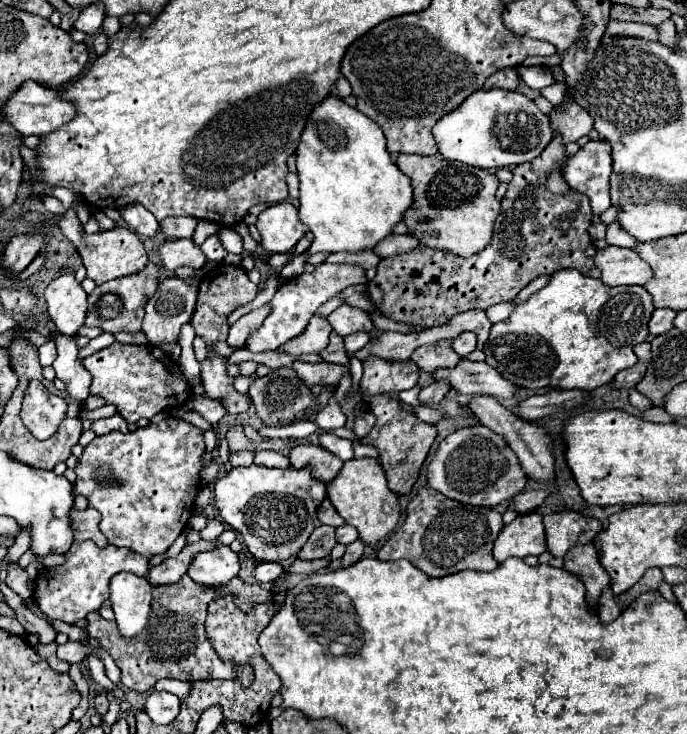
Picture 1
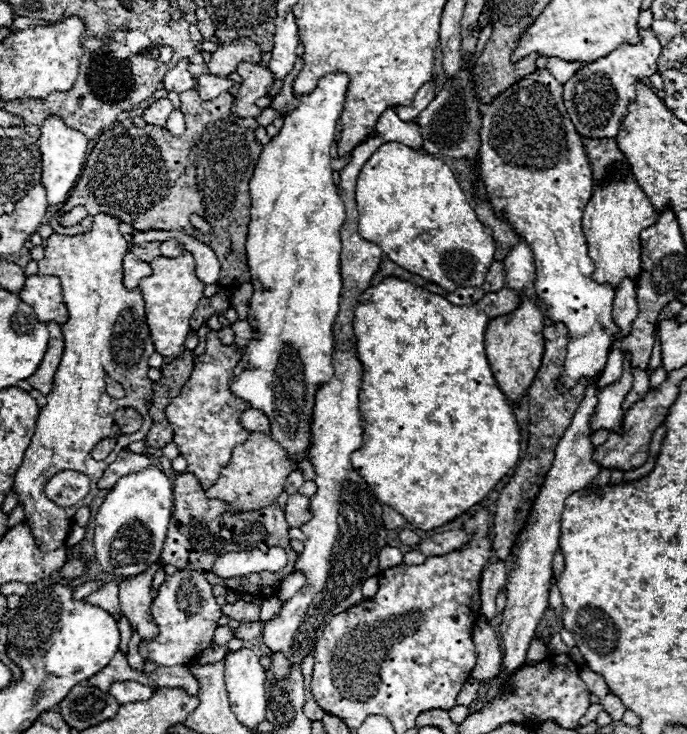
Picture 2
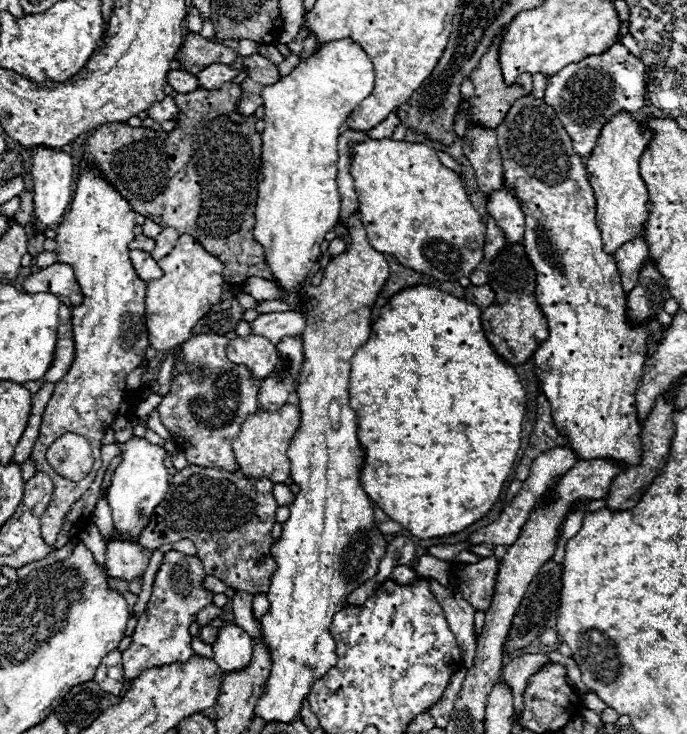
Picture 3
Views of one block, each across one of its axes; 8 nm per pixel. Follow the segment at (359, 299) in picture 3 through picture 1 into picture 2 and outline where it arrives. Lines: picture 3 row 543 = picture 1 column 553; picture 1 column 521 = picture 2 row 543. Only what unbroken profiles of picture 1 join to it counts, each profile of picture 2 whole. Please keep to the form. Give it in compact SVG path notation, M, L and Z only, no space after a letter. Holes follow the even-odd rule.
M392 108L384 110L384 114L380 116L380 120L374 126L374 130L376 130L376 134L372 138L364 140L362 144L358 144L352 150L352 158L350 158L348 166L340 172L338 192L340 192L340 198L346 204L348 220L344 222L344 228L342 228L342 256L340 256L340 272L342 272L342 280L344 280L342 282L342 300L340 300L340 312L338 312L338 316L334 320L334 326L332 326L332 332L334 332L334 356L332 356L334 358L334 376L332 376L332 380L328 384L324 384L318 390L318 396L316 396L314 422L312 422L310 462L312 462L312 466L316 470L316 480L314 482L318 486L318 492L310 498L310 512L314 516L312 516L312 520L308 524L302 526L302 532L308 536L308 540L304 542L304 552L296 560L296 570L302 570L306 574L308 584L296 596L292 596L290 600L282 602L280 616L276 620L272 620L272 622L266 622L264 630L262 630L264 644L272 652L284 652L288 656L288 660L296 662L296 664L302 662L314 650L318 638L324 632L324 626L328 624L328 620L334 614L340 614L346 608L356 606L356 604L360 604L364 600L360 584L364 580L368 580L370 576L374 576L374 572L378 570L378 552L386 546L386 534L388 534L388 530L382 524L382 504L378 502L378 498L372 494L368 484L354 472L354 468L350 464L350 454L362 446L362 414L360 414L360 408L358 408L358 394L360 394L360 384L362 384L362 362L358 360L358 352L356 352L356 346L354 346L356 338L354 338L354 328L352 328L352 316L354 316L354 308L356 308L356 298L366 288L370 288L370 280L376 274L376 270L380 266L380 260L384 256L384 252L376 244L366 242L366 240L362 240L358 236L358 210L356 210L356 200L354 200L354 188L356 188L356 180L358 180L358 174L360 174L362 166L366 164L366 160L384 142L402 142L408 148L422 150L424 138L422 138L420 128L418 128L418 124L414 120L410 120L410 122L400 120L398 114Z

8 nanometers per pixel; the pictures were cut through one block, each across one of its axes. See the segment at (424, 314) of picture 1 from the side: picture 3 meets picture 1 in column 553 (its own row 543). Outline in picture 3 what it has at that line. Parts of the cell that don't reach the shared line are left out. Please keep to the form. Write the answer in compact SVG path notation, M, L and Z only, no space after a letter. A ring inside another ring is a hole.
M186 466L184 470L178 470L170 478L170 490L164 496L164 500L156 506L154 516L150 524L140 534L140 546L148 550L160 550L166 544L178 542L178 540L192 540L196 546L196 558L204 564L204 570L208 576L216 576L222 580L228 588L234 588L238 592L248 594L266 594L270 588L270 576L276 572L276 560L270 554L270 548L274 544L274 538L270 534L276 518L276 500L272 496L274 482L270 480L248 480L238 472L222 472L212 468L200 468L200 466Z

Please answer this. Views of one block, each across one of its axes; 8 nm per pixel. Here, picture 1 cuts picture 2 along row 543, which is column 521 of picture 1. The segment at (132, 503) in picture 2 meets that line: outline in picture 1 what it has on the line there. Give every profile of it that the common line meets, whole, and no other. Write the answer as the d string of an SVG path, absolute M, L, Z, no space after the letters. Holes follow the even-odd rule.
M480 90L434 126L440 154L476 168L516 168L534 160L552 140L550 118L520 92Z

